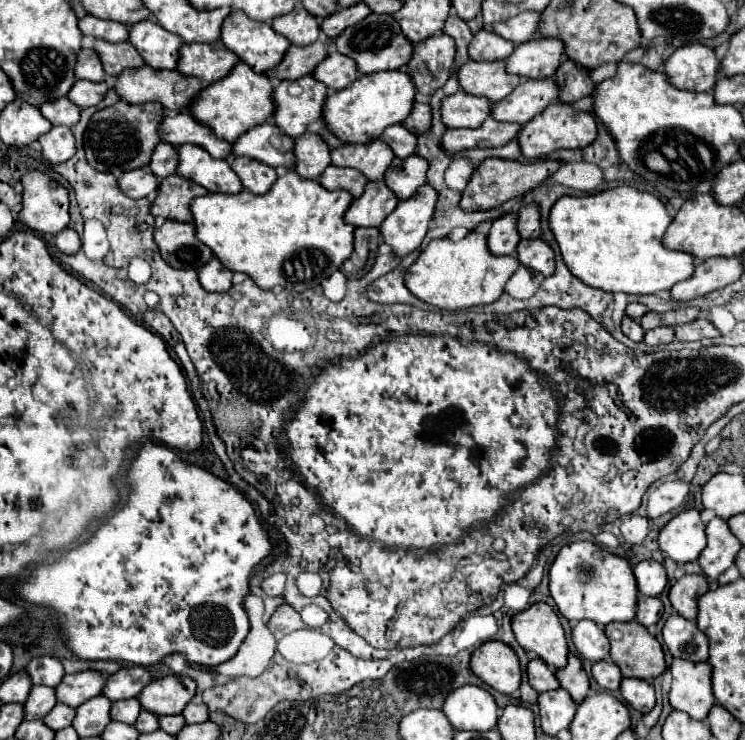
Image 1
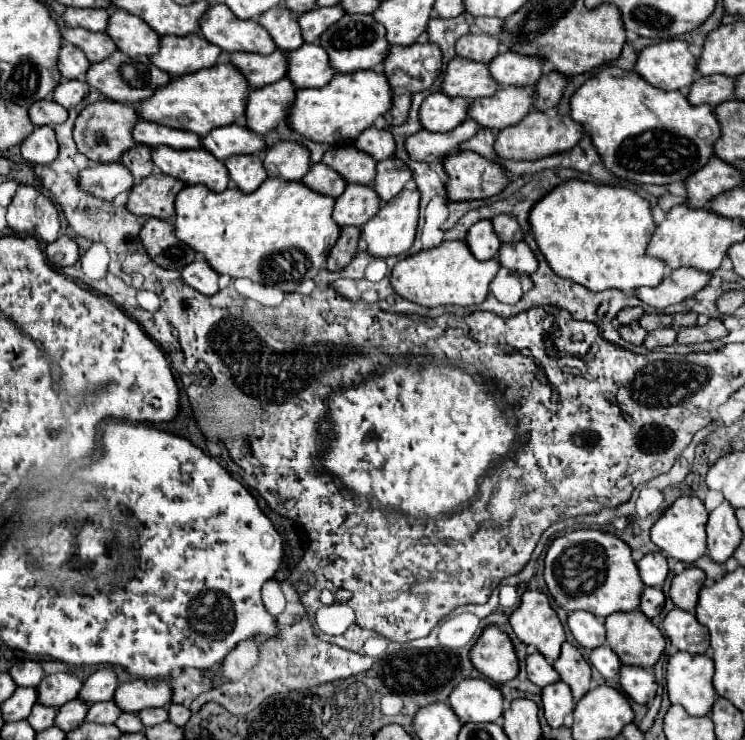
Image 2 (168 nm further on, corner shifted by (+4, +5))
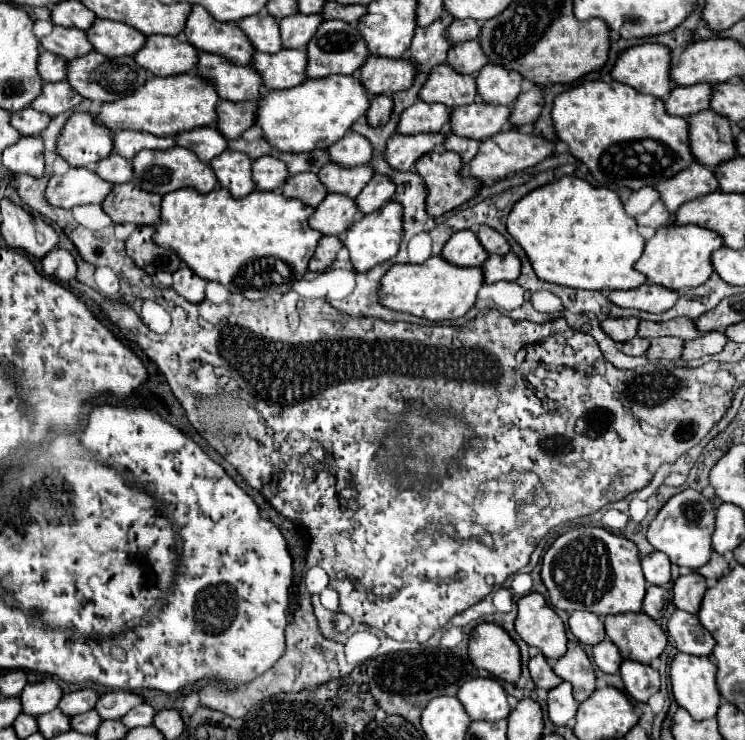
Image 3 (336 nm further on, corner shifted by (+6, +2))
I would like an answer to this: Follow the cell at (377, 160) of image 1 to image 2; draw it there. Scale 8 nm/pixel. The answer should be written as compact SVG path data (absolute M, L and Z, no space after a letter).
M343 145L343 147L331 147L323 155L323 163L329 165L331 169L339 171L341 177L349 183L361 183L361 185L371 185L375 179L375 165L377 161L357 149L355 145Z

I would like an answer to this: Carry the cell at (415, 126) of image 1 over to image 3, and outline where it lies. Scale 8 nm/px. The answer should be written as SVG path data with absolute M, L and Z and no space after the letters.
M371 96L369 98L369 110L365 114L369 126L385 124L385 120L389 120L391 108L393 108L393 100L389 96Z

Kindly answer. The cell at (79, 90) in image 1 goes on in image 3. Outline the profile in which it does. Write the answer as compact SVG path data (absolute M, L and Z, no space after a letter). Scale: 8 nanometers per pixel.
M63 80L63 82L45 84L41 88L41 94L37 96L37 100L33 100L31 108L53 118L67 110L73 110L81 100L83 98L77 96L77 92L73 92L73 88L69 88L69 84Z

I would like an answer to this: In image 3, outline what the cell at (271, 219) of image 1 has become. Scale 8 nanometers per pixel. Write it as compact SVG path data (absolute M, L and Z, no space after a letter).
M179 188L165 194L161 200L161 220L155 228L153 242L177 252L177 256L203 280L215 280L229 292L249 300L261 300L271 292L289 292L293 280L301 280L307 272L309 256L313 256L317 240L321 238L321 234L307 224L311 214L313 208L305 208L305 204L289 200L279 192L253 190L243 198L233 198L225 188L213 188L207 194L195 188Z

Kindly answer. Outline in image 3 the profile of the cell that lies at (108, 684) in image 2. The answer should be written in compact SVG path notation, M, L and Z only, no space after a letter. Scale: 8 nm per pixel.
M85 688L85 690L77 690L77 692L65 694L65 696L61 698L61 702L59 702L57 708L59 708L65 716L75 716L75 714L83 714L83 712L91 710L97 700L99 700L99 696L97 696L93 690Z

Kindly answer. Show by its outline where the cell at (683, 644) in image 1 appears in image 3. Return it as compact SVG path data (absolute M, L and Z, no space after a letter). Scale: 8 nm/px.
M675 610L669 624L667 624L667 632L679 652L687 652L687 654L695 654L695 656L699 656L699 654L709 656L713 652L715 640L699 624L695 614Z

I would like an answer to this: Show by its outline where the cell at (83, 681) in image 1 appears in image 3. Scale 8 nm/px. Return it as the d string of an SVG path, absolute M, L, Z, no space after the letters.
M47 678L37 684L27 684L19 696L23 712L29 716L41 716L57 708L63 692L55 680Z

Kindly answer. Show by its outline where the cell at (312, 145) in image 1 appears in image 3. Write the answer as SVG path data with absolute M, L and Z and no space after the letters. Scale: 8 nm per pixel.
M261 156L253 160L251 174L257 190L279 190L281 184L289 178L287 166L273 156Z

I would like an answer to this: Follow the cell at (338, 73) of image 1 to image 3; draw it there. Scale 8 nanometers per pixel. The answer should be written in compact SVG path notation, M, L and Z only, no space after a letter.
M279 50L277 54L257 52L251 60L251 68L263 78L269 90L293 88L307 80L305 76L305 52Z

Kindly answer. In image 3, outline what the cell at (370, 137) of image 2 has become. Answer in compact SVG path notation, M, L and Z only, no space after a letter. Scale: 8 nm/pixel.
M347 132L341 140L329 146L327 152L329 152L329 160L333 164L341 164L343 168L369 164L373 154L371 144L361 134L355 134L355 132Z

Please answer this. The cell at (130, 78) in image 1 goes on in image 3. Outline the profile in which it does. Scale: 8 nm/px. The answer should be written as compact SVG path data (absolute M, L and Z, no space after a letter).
M91 50L89 54L77 58L77 60L69 60L67 62L67 82L71 84L71 88L75 92L79 92L83 98L89 100L97 100L97 102L111 102L111 100L121 100L129 94L135 92L135 88L139 88L149 72L143 70L131 56L121 56L121 58L107 58L97 54L95 50Z

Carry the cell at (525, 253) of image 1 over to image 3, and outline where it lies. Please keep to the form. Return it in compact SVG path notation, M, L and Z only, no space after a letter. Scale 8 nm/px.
M509 252L505 256L489 256L481 266L481 270L483 270L485 284L493 284L499 280L513 282L521 272L521 262L513 252Z

